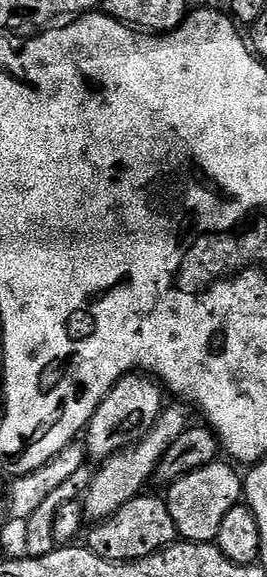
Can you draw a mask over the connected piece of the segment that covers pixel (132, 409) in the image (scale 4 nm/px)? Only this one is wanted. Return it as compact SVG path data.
M144 372L125 374L107 392L103 404L95 412L95 416L89 421L87 435L84 437L85 449L90 459L104 460L115 456L120 450L126 450L144 438L157 424L163 409L163 386L160 381L154 380Z

